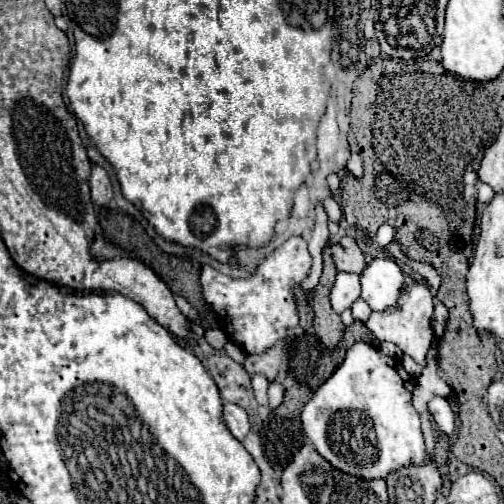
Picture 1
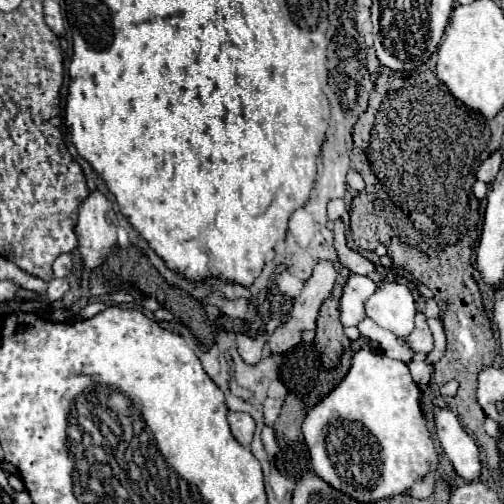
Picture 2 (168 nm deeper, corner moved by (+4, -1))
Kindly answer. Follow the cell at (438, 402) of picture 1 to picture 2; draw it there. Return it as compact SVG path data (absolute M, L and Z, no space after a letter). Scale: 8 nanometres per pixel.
M436 407L436 433L446 457L464 481L478 481L484 463L480 461L476 439L460 425L458 417L442 407Z

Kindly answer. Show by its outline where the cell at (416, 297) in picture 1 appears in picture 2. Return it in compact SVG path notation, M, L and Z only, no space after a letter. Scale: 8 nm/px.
M418 313L416 315L416 329L412 335L404 337L402 339L406 345L410 345L416 353L430 353L432 347L434 347L434 341L432 341L432 333L426 325L426 315Z

